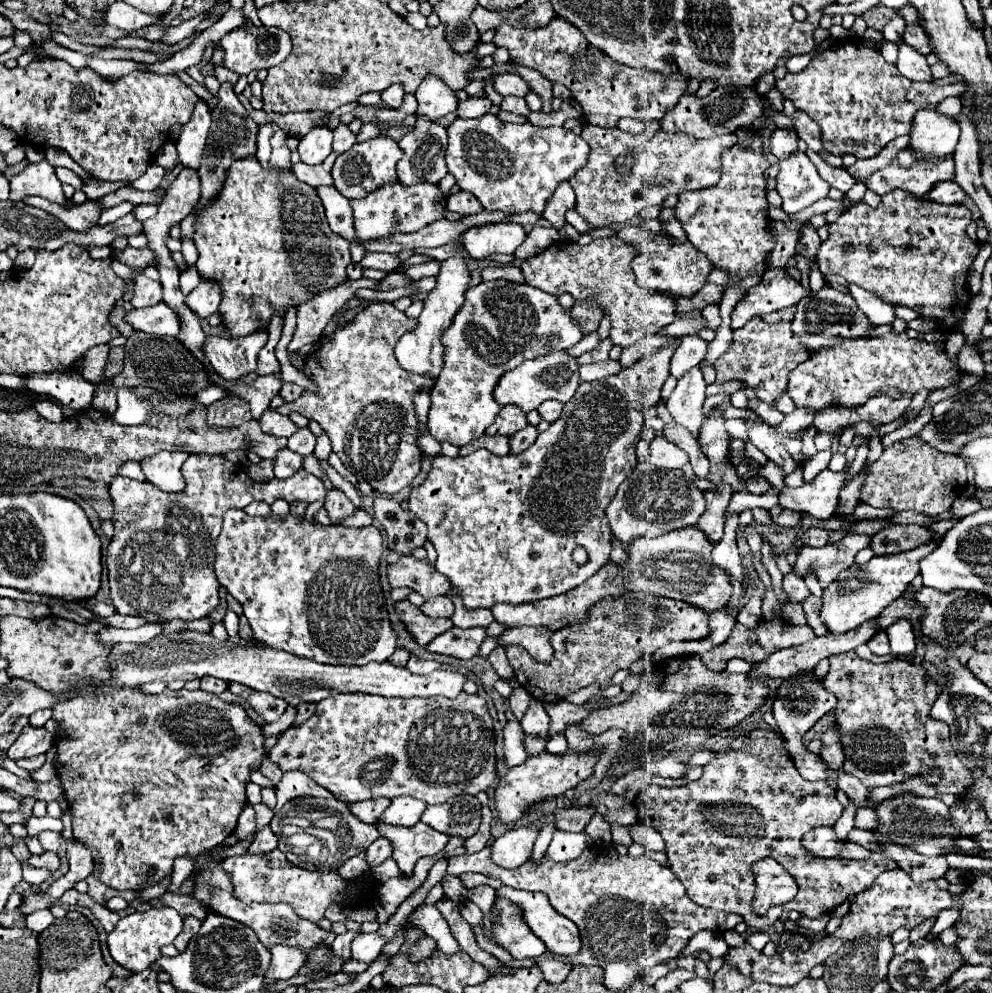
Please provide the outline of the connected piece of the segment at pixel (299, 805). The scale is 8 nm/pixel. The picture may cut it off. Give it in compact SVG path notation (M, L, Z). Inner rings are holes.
M316 797L292 799L270 821L270 827L272 827L274 835L278 837L278 849L286 855L286 859L292 865L312 869L312 871L334 871L344 861L348 861L350 857L366 851L368 845L376 837L382 837L380 831L374 825L366 825L366 823L358 821L348 811L348 807L342 805L342 803L340 803L340 807L336 805L336 825L332 829L326 829L326 827L322 829L320 823L314 823L314 821L308 819L308 813L318 811L318 809L326 809L326 803L328 801L322 801L322 799L316 799Z

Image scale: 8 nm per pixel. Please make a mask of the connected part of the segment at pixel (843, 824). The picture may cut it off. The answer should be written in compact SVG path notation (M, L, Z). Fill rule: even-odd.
M849 801L848 806L834 825L837 840L845 840L848 833L854 827L855 813L858 808L852 801Z

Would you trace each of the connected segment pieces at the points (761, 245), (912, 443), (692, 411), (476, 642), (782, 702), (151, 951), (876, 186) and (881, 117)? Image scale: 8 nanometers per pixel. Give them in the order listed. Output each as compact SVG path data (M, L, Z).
M740 129L736 131L736 147L727 151L728 157L724 155L724 163L722 163L722 177L716 185L700 189L700 191L684 191L682 195L678 195L678 203L674 207L674 217L682 223L682 229L688 237L688 241L702 251L710 263L716 269L722 269L726 273L730 273L730 281L724 289L732 287L732 285L740 285L744 291L748 291L750 287L754 287L756 283L760 283L764 271L768 269L766 265L766 257L768 253L774 249L774 239L768 231L768 201L766 201L766 177L764 171L770 167L770 163L766 161L766 155L762 151L762 139L758 139L760 135L754 129Z
M908 437L908 439L902 439L894 445L890 445L888 449L884 449L880 459L874 461L866 469L864 485L860 489L860 503L870 505L870 507L886 507L892 511L916 511L916 513L936 517L942 511L948 511L950 503L952 503L952 501L938 501L938 499L944 499L946 491L962 489L964 485L966 485L966 463L964 463L964 459L960 459L960 455L934 451L926 443L920 443L918 437Z
M700 367L690 369L682 379L678 379L678 385L670 399L666 401L666 409L672 415L672 419L692 433L692 437L698 435L704 413L702 405L706 399L706 381L702 377Z
M452 627L452 629L444 631L442 635L438 635L436 639L432 639L426 645L426 649L430 653L438 653L438 655L448 655L448 657L456 657L456 659L470 659L478 653L484 637L486 637L486 631L480 627L476 627L476 629Z
M802 673L802 675L796 675L792 679L786 679L780 689L778 689L778 695L774 699L774 705L772 705L772 713L778 721L778 731L786 743L786 749L790 751L792 759L794 759L794 765L796 769L800 771L800 775L806 779L806 781L828 781L828 767L824 767L824 763L820 763L822 759L818 755L812 755L804 749L804 735L814 727L814 723L826 715L828 711L832 711L836 707L836 697L830 695L824 685L820 681L816 681L812 677L812 673Z
M172 907L162 909L148 909L144 913L130 913L118 921L114 931L108 933L108 951L112 959L132 973L140 973L152 967L162 957L162 947L172 943L178 933L182 931L182 917Z
M946 157L938 163L916 161L910 167L890 163L888 167L874 173L870 173L870 161L856 161L852 167L848 167L848 173L878 195L886 195L894 189L904 189L914 195L926 195L934 187L934 183L954 179L954 161L952 157Z
M860 39L836 43L814 57L804 71L786 73L784 79L776 81L776 89L782 97L790 99L796 109L804 111L822 127L826 153L850 153L856 159L876 157L888 141L910 131L912 115L918 109L934 109L940 99L959 96L965 88L966 84L962 82L946 87L912 83L900 75L896 65L888 65L878 49L866 47Z

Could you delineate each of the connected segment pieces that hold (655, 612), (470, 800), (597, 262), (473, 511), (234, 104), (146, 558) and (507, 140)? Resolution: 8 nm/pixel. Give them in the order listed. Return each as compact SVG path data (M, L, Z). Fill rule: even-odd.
M626 593L618 599L598 603L584 623L556 631L550 637L554 657L548 663L532 659L520 645L508 647L506 655L514 667L514 677L534 699L540 699L542 703L556 703L590 683L608 683L616 671L628 669L630 663L654 653L670 641L706 639L710 635L708 619L710 613L684 601L654 597L648 593Z
M474 795L450 797L442 805L428 805L422 813L422 823L450 837L472 837L482 821L480 801Z
M594 239L590 245L584 245L584 247L576 245L572 241L558 241L558 243L552 243L542 253L526 259L520 265L520 269L524 271L524 283L526 285L538 287L538 289L542 289L554 297L568 293L574 297L574 301L592 303L592 305L600 307L602 313L610 317L610 325L612 325L610 327L610 341L612 341L612 345L628 347L646 335L658 333L658 329L670 325L674 321L674 315L676 315L671 295L659 291L648 291L636 283L636 275L634 275L632 265L630 265L634 255L636 255L634 247L624 245L624 241L620 241L620 239Z
M662 347L660 351L646 355L644 359L640 359L640 363L634 363L628 369L622 369L618 375L610 375L606 379L600 381L592 381L592 383L580 383L576 395L564 403L564 409L560 413L560 419L554 421L544 433L538 435L538 439L534 441L534 445L530 445L524 453L520 455L504 455L504 457L496 457L486 449L480 449L468 457L446 457L446 455L438 455L432 461L432 469L426 475L426 481L416 487L410 493L410 511L414 515L418 515L418 519L422 519L428 527L428 541L434 545L438 557L436 557L436 571L442 573L452 587L458 589L462 605L466 609L490 609L496 603L510 603L510 605L520 605L520 603L532 603L532 601L540 601L546 597L554 597L560 593L566 593L574 587L578 587L580 583L584 583L586 579L590 579L604 563L610 561L610 527L608 527L608 519L604 509L608 507L608 503L612 501L612 497L616 495L618 485L634 471L638 459L636 459L636 443L640 439L640 429L642 429L642 409L644 407L652 407L660 401L660 391L664 381L670 377L668 365L670 365L670 357L674 355L676 347ZM576 547L584 547L588 553L588 561L584 565L578 565L572 561L572 551Z
M225 82L224 85L220 85L220 101L218 101L218 107L214 109L212 127L208 131L208 139L206 139L206 147L204 147L204 159L198 169L202 191L200 191L200 203L196 207L196 211L204 209L208 203L212 203L212 199L216 199L216 195L220 193L220 189L224 185L228 167L236 159L246 159L246 157L256 155L256 131L258 131L258 125L250 117L246 117L246 109L234 95L232 84Z
M190 455L184 463L186 489L180 493L164 493L152 483L140 483L128 477L114 477L110 485L110 497L114 505L116 531L106 553L106 567L110 579L110 597L118 613L140 615L146 621L194 621L208 617L220 603L220 585L216 579L212 561L214 561L214 543L222 529L222 515L226 509L244 509L252 501L264 501L272 505L276 499L288 503L304 501L312 503L322 499L322 481L308 471L300 469L290 479L272 479L266 483L252 481L240 465L226 461L222 455Z
M486 113L480 119L456 119L448 127L448 147L446 147L446 167L454 175L456 185L462 191L476 195L486 211L504 211L504 213L526 213L532 211L542 217L546 203L554 195L556 187L562 181L570 181L578 169L588 161L590 147L580 137L564 127L534 127L530 123L516 125L504 123L496 115Z

